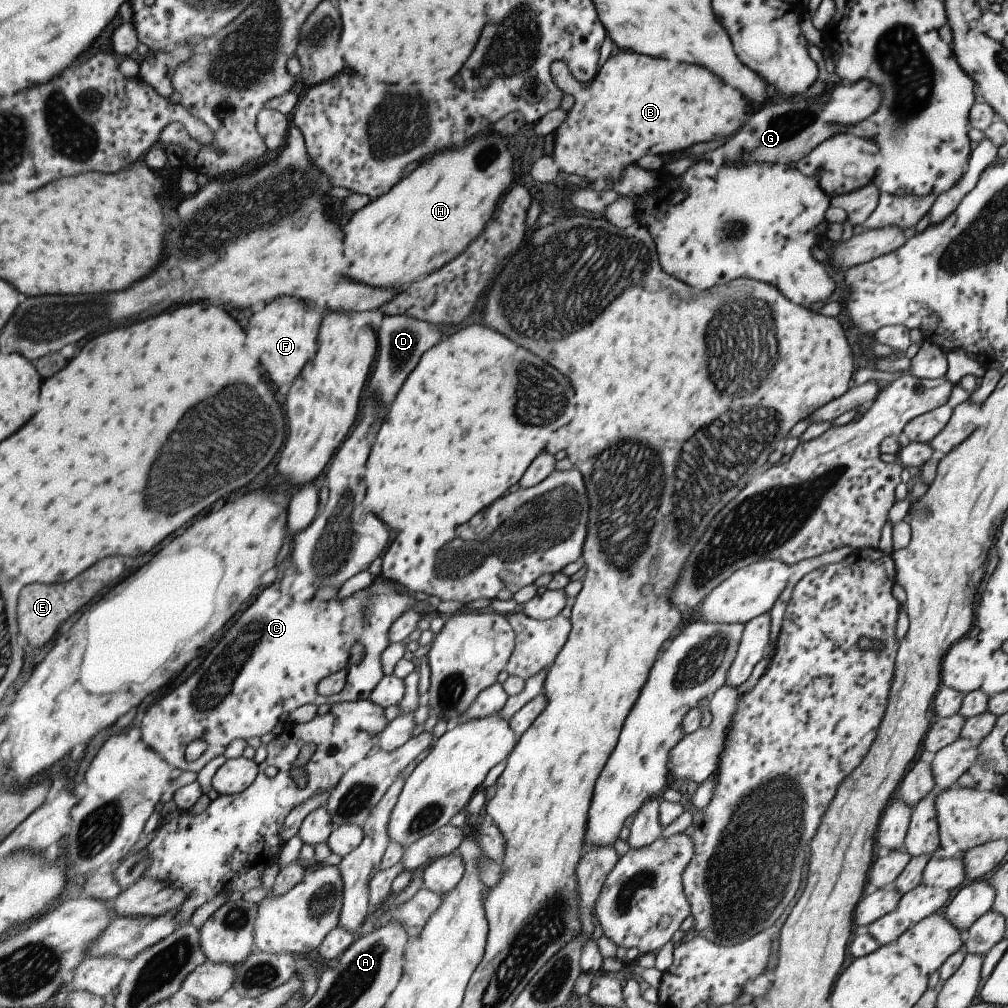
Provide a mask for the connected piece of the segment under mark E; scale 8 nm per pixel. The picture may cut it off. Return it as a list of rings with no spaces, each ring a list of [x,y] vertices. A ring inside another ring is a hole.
[[[113,556],[113,558],[105,558],[101,562],[97,562],[97,566],[89,568],[85,574],[77,576],[71,582],[65,584],[31,584],[21,592],[21,632],[29,638],[29,642],[33,646],[45,646],[59,630],[59,626],[67,620],[71,620],[73,614],[77,614],[79,610],[87,608],[87,604],[91,604],[91,600],[103,592],[103,588],[119,582],[123,578],[125,572],[125,558],[121,556]]]

